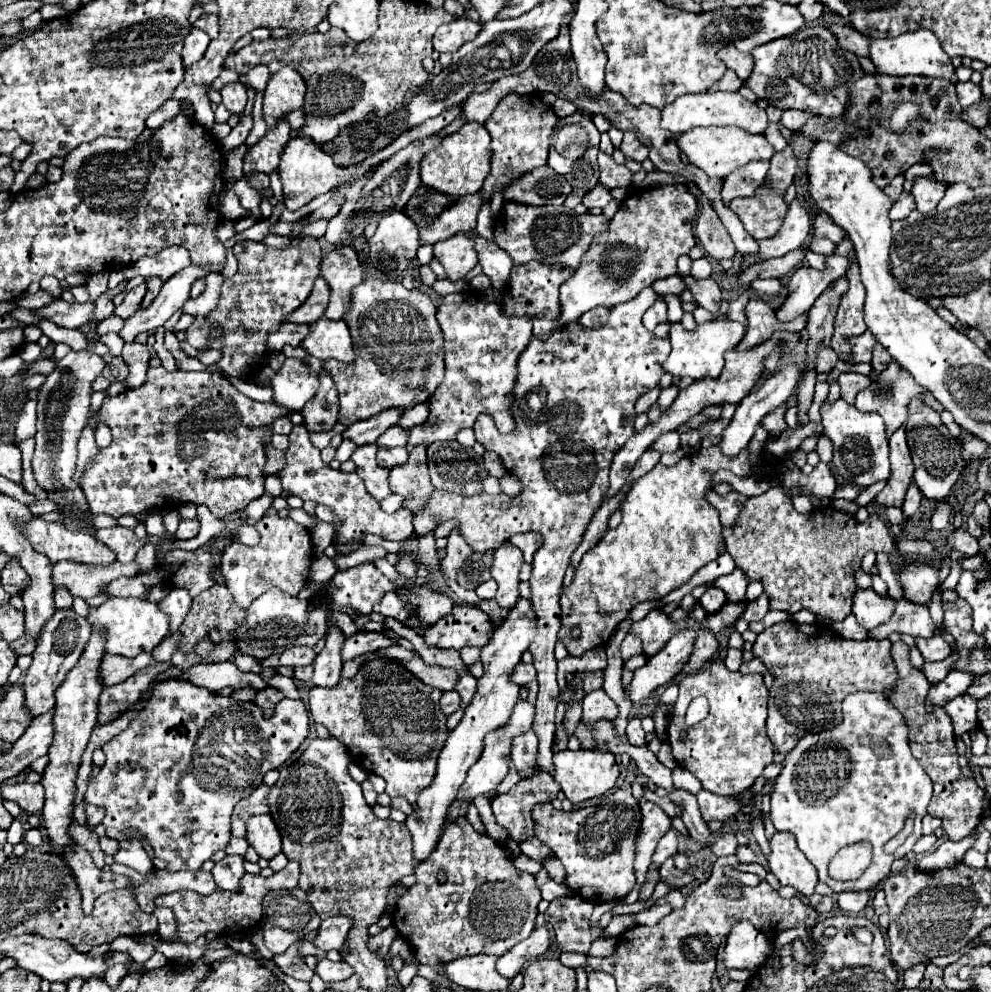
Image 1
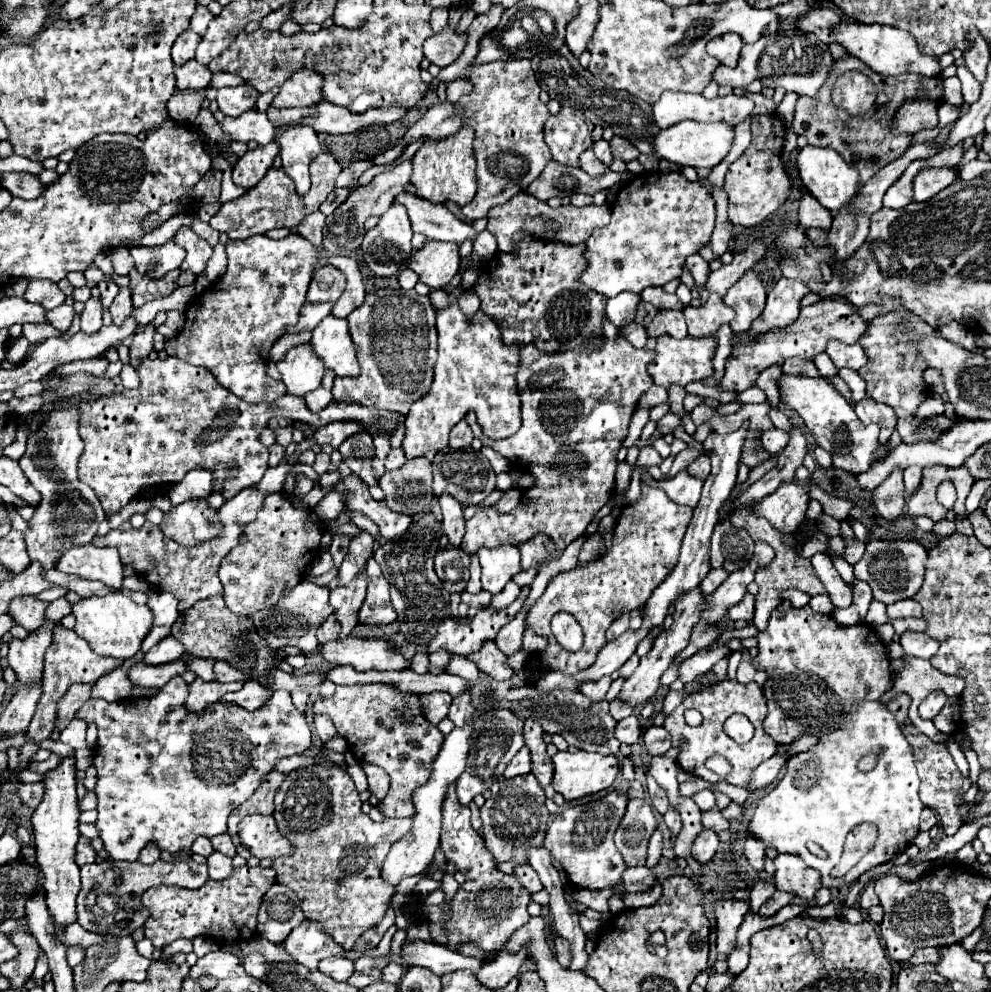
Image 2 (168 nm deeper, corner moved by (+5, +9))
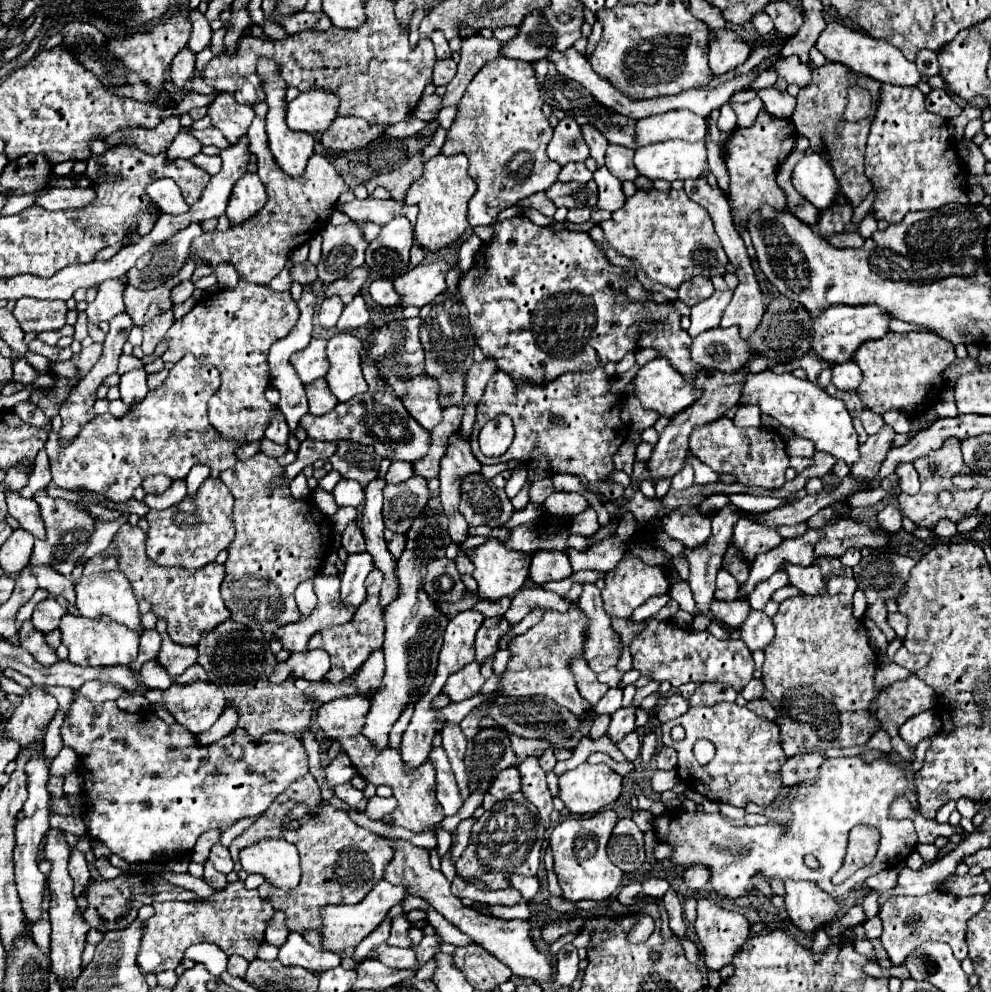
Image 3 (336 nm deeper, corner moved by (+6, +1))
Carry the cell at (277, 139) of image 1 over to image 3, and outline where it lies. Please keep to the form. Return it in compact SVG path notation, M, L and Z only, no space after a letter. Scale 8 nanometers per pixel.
M245 174L245 178L241 178L241 182L237 182L237 186L233 188L233 194L229 198L227 218L229 218L231 226L239 226L239 224L251 220L253 216L257 216L257 212L265 206L265 202L267 202L267 194L265 194L265 186L259 180L259 176Z

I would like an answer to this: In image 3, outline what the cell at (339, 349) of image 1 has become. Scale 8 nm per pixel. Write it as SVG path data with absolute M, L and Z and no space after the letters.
M339 332L327 342L331 368L325 380L339 402L347 402L367 390L367 382L361 374L361 348L361 340L351 332Z

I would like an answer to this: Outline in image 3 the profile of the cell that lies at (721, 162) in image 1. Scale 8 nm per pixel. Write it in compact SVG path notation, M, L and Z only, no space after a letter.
M659 142L635 150L635 168L649 180L685 180L703 174L707 164L705 142Z

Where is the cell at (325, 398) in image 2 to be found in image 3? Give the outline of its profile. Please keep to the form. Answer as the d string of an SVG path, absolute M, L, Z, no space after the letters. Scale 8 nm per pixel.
M325 378L305 384L305 392L307 392L307 400L309 400L309 412L315 416L327 414L337 406L337 398L333 398L333 394L329 394Z

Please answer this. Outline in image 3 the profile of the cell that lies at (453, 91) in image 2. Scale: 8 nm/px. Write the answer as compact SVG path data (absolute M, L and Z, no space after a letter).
M445 107L439 112L437 121L441 127L448 131L455 119L456 114L457 107Z

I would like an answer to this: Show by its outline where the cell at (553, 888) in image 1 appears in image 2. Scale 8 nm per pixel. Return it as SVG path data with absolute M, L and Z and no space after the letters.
M522 864L522 866L516 866L514 870L518 874L518 878L522 880L522 886L526 886L530 892L540 892L544 886L536 874L536 870L530 866L530 864Z

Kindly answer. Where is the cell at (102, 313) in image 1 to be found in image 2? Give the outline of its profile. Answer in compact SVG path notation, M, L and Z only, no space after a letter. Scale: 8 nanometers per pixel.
M62 304L62 306L54 308L54 310L50 310L50 312L48 312L48 318L50 318L50 322L52 322L58 330L64 330L64 332L66 332L66 330L70 328L70 324L72 324L74 308Z

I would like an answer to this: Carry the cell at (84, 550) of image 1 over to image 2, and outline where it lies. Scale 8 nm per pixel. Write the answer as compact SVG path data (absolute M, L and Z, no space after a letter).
M94 544L72 546L60 554L56 570L90 580L102 580L110 588L122 590L122 580L124 580L122 564L118 558L118 550L110 546L104 548L98 548Z

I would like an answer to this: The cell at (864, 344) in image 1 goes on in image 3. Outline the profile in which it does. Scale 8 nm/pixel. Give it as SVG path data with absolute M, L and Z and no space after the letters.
M845 362L837 364L833 368L833 384L839 390L855 390L861 382L861 370L855 362Z

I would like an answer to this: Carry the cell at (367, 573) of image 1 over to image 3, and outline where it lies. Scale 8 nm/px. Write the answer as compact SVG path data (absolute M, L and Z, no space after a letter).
M351 522L345 530L343 530L343 548L347 550L347 554L355 554L355 552L363 552L365 550L365 538L361 534L361 528L357 526L357 522Z

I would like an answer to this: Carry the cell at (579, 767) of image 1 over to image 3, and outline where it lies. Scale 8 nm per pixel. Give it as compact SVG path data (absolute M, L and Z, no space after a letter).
M581 764L559 778L559 798L571 814L593 814L621 794L621 776L607 764Z

